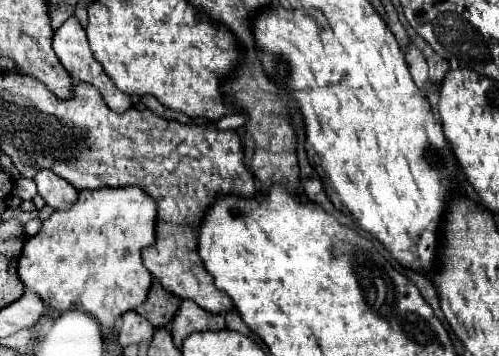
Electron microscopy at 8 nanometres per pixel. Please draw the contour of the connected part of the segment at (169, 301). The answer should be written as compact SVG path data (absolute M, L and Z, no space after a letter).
M156 280L152 284L148 300L136 308L136 312L142 314L152 326L156 326L156 330L170 328L170 322L178 310L180 310L180 300L168 294Z

